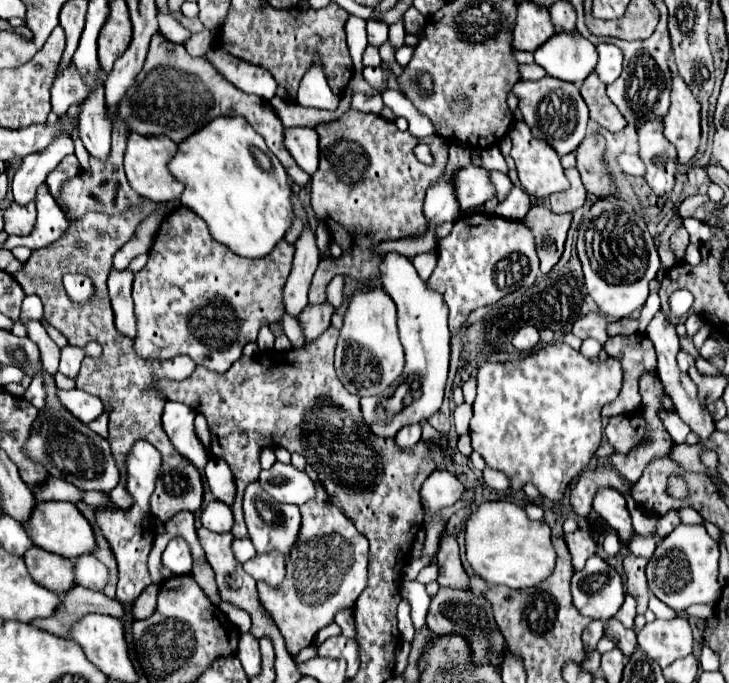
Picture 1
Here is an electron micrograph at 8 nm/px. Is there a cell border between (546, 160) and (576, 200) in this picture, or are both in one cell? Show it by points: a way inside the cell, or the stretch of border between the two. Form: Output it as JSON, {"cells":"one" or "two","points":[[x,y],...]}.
{"cells":"two","points":[[547,201],[549,196],[568,190],[570,188],[570,182],[569,180],[567,180],[567,177],[565,176],[564,169]]}

